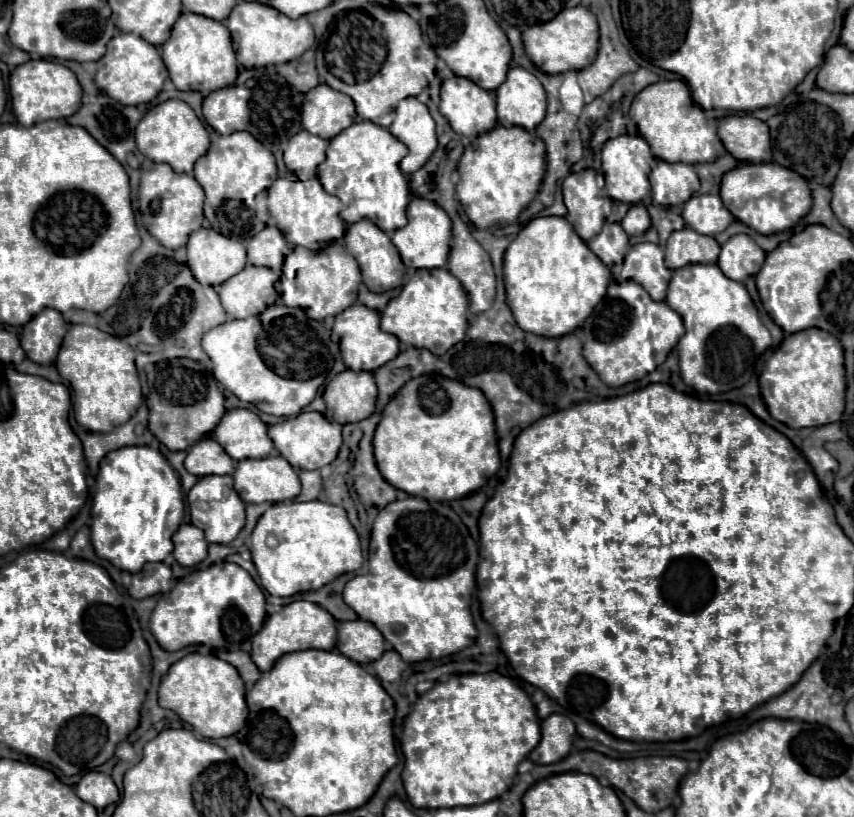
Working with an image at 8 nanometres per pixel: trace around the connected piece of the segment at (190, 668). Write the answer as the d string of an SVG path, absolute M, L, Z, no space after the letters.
M190 653L176 661L160 683L160 707L172 709L180 715L182 721L190 723L192 729L204 739L230 737L238 733L246 721L246 699L244 699L244 681L238 671L218 659L216 655Z

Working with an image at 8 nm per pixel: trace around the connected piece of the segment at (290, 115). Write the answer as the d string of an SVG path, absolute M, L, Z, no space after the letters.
M266 73L258 79L254 89L246 85L232 85L218 91L212 91L202 105L202 115L210 127L214 127L220 135L230 135L234 131L248 131L260 143L266 145L282 145L294 133L300 131L300 107L304 95L296 91L286 79L280 75Z

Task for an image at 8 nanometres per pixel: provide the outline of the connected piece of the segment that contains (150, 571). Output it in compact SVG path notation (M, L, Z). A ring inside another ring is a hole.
M164 561L146 563L142 571L133 575L129 593L136 599L164 593L170 589L170 579L172 579L172 571Z

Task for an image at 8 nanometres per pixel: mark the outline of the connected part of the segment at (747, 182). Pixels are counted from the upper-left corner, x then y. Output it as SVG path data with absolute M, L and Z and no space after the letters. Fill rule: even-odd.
M740 163L730 173L724 173L720 197L726 209L744 225L762 235L780 233L794 227L812 205L808 183L802 175L778 163Z

